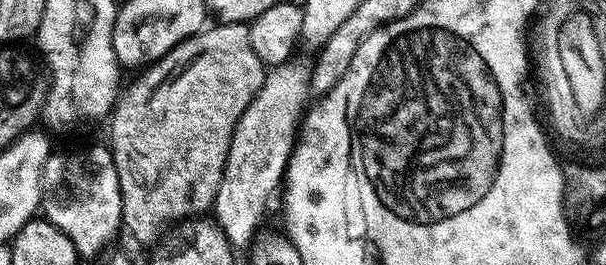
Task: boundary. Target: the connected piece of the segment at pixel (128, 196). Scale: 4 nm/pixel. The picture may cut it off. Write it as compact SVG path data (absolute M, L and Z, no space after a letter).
M226 22L216 24L213 30L205 28L193 34L191 38L187 38L185 42L180 42L165 58L151 63L141 73L144 75L136 79L129 88L127 85L123 93L117 97L116 105L112 107L110 115L110 121L112 121L112 142L110 141L110 149L112 159L116 165L116 171L118 172L118 184L122 192L122 216L124 217L122 226L126 234L128 230L129 236L134 241L148 246L151 242L158 241L163 236L164 230L171 228L172 222L180 222L183 218L192 220L197 216L207 215L204 213L207 210L209 213L215 207L218 188L222 184L222 176L226 168L226 156L230 152L230 140L234 136L234 128L238 124L238 120L242 120L242 112L246 112L250 100L254 100L254 96L262 88L265 73L266 67L264 63L258 60L254 48L250 44L248 26L243 22Z

